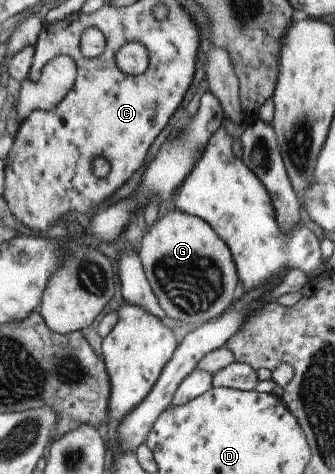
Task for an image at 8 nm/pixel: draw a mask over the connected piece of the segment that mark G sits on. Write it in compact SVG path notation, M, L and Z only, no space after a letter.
M169 210L140 238L137 252L148 285L167 318L198 326L217 318L232 303L237 284L232 256L213 229L195 215Z

